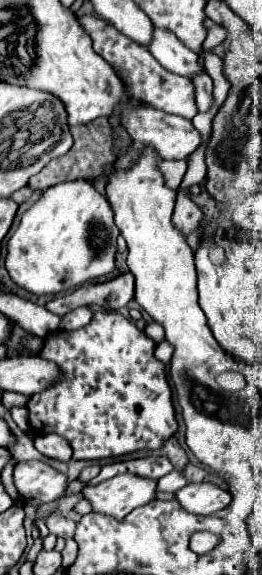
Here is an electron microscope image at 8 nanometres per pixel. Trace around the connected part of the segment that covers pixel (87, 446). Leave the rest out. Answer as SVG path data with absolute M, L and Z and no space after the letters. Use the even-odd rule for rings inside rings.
M97 310L93 320L75 332L53 332L45 338L41 356L57 362L63 370L63 378L57 386L31 396L29 424L35 434L59 434L71 448L75 460L103 460L137 450L157 450L177 430L175 410L171 402L171 388L165 378L165 364L153 356L155 342L149 340L137 326L117 314Z

